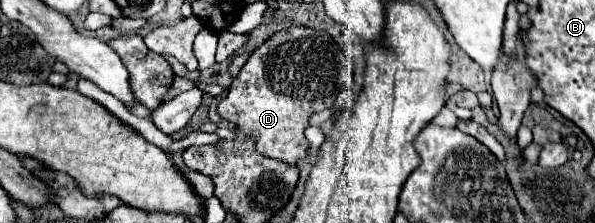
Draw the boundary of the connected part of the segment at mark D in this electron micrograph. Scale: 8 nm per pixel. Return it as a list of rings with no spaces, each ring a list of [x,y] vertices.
[[[292,25],[250,55],[232,81],[226,99],[220,101],[218,115],[232,121],[244,135],[250,135],[260,155],[296,165],[306,157],[308,141],[304,139],[304,129],[308,127],[308,117],[332,107],[348,81],[348,59],[340,45],[324,31]]]

